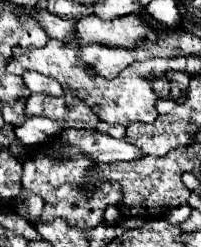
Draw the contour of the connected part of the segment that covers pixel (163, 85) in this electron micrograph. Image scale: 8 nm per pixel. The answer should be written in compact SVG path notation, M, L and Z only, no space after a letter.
M165 75L159 77L159 79L153 79L151 83L153 83L153 91L157 93L159 99L173 99L173 101L177 101L177 103L183 103L183 101L185 101L183 95L181 95L179 99L175 99L175 97L171 95L171 85L169 85L169 79L167 79Z

